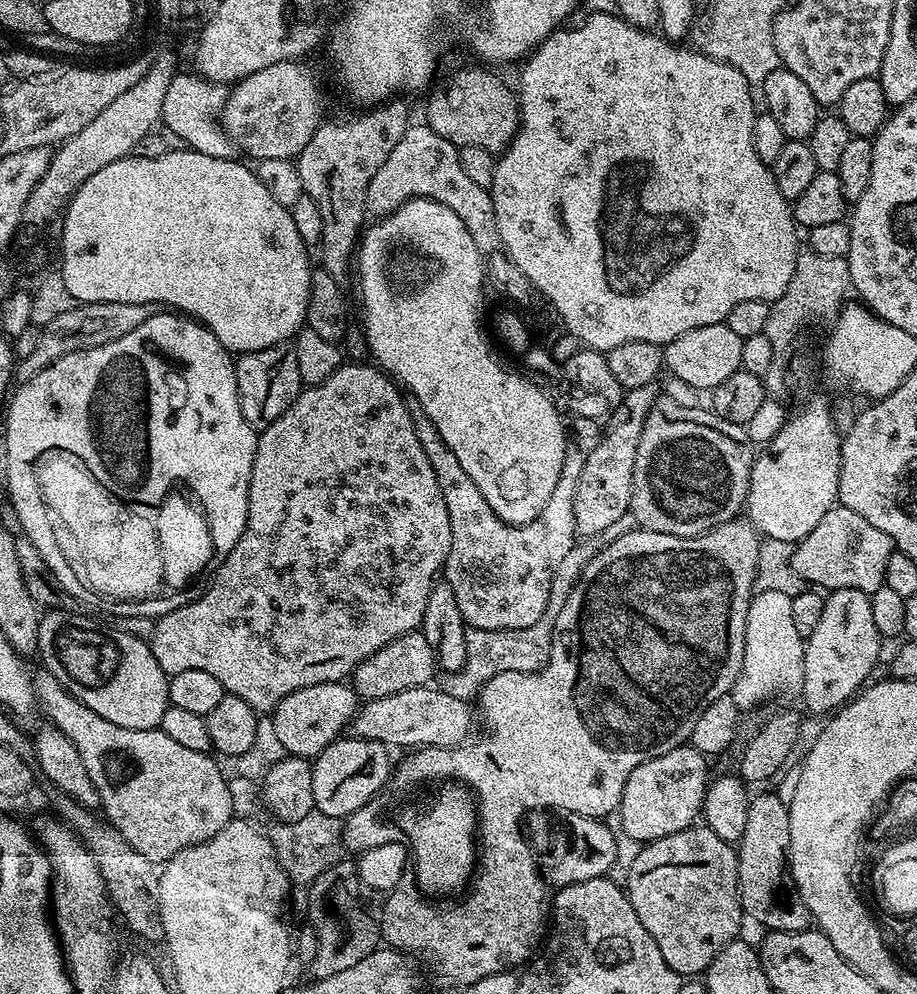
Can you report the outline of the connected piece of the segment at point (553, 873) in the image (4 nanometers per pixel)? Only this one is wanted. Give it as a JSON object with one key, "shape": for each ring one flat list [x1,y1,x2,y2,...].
{"shape":[[536,810,527,817,526,839,536,856,536,864,552,886,586,882,590,878,608,876,616,865,614,834,603,819,573,812]]}

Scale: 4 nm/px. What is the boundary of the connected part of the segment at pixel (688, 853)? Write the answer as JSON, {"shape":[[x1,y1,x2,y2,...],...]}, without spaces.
{"shape":[[707,826,647,841,630,866,626,891,638,922,658,942,666,966,681,978,707,972,717,954,741,935,738,852]]}

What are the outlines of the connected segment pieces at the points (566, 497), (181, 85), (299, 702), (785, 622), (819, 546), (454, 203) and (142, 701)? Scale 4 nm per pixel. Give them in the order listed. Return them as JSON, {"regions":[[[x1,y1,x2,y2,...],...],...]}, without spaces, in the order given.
{"regions":[[[414,399,408,400,408,409,412,412,414,430,418,434,418,442,422,442,422,450,426,450,426,458,430,458,430,466,434,466,434,474,438,478,438,486,442,486,442,498,446,498,446,510,450,514,450,526,458,546,453,547,448,556,447,567,452,573,446,576,446,583,452,587,454,598,458,598,458,610,462,610,462,618,468,628,478,630,522,630,526,626,534,626,542,618,546,606,550,602,550,586,554,578,554,566,565,558,573,545,577,543,575,502,576,484,579,482,581,457,569,455,564,461,564,469,558,478,558,486,554,486,554,494,550,494,550,502,528,524,519,526,500,520,494,510,482,498,482,490,474,486,470,474,462,470,458,458,442,442,434,422,420,409]],[[177,74,170,82,170,90,166,90,166,102,162,102,163,127,168,127,184,143,181,145,193,152,206,154,210,158,231,160,237,155,238,148,221,123,229,89,223,84,215,84,213,80,206,80,199,74,191,75]],[[335,680,294,690,294,694,282,698,282,702,278,702,278,706,272,709,270,719,274,722,274,731,278,733,288,756,314,758,326,750,326,746,341,739,343,732,340,731,343,728,345,731,351,725,357,707,355,687,351,683]],[[779,590,756,592,748,607,746,618,746,638,744,639,744,657,736,684,731,695,742,710,756,708,767,702,779,692,792,692,804,683,804,645,805,637,798,634,792,621,791,596]],[[834,506,822,514,822,522,810,530,792,549,792,572,802,578,805,585,820,590,853,588,873,593,884,586,886,562,890,562,894,545,892,539,878,526,870,526,862,514,843,506]],[[426,122,413,123,408,127,398,146,390,150,390,158,386,158,378,174,370,178,370,186,366,190,369,213,376,218,388,215,395,208,401,208,413,198,427,198,450,206,450,210,454,210,454,214,462,218,462,226,470,230,470,238,474,238,474,246,478,246,482,254,501,251,498,218,494,218,491,191,466,178,466,173,462,171,460,149,442,138,442,134,434,134,434,130]],[[53,608,40,617,36,652,44,659,47,671,78,702,90,706,98,718,114,722,126,730,159,728,162,714,170,707,170,677,158,666,152,645,134,638,118,626,99,624,88,616,75,616,75,611]]]}

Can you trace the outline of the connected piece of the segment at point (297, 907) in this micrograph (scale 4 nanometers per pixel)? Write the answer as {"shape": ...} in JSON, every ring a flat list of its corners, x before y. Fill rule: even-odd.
{"shape":[[313,810,306,817,300,818,298,822,282,825,281,823,272,823,270,830,268,829,267,838,275,848,276,857,279,864,284,869,290,885,290,908,300,914,307,915,309,908,310,887,314,884,314,878,318,878,318,874,322,874,331,864,336,863,338,853,335,852,336,844,338,848,338,837,342,832,342,824,335,816,327,816,321,812]]}

